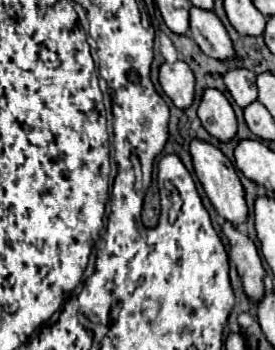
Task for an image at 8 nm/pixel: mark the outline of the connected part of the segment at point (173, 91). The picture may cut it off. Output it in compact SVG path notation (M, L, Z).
M163 63L159 69L159 83L165 95L179 109L189 109L195 99L195 77L187 63Z

